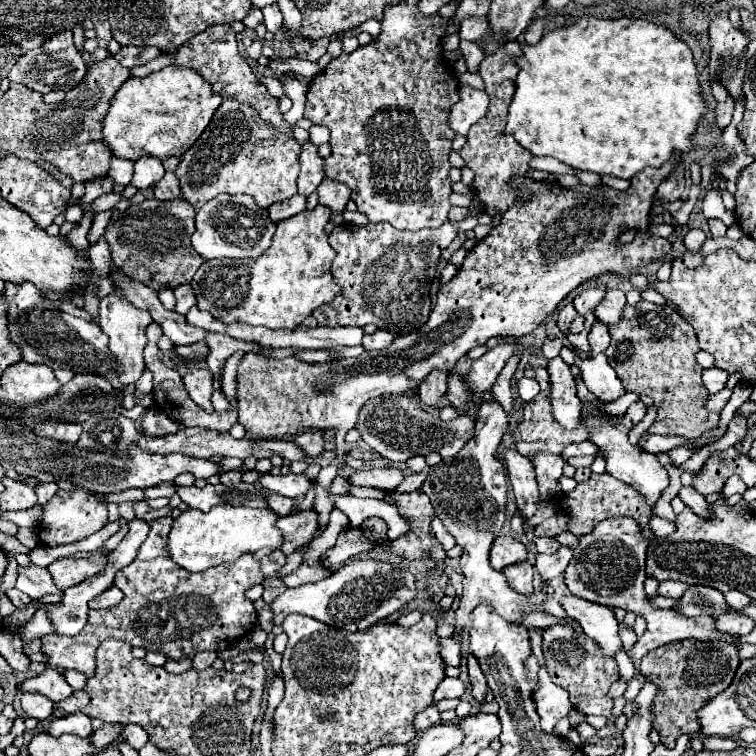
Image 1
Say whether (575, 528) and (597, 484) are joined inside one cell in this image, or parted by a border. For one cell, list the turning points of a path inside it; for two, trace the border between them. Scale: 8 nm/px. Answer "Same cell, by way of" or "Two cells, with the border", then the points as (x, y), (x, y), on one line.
Same cell, by way of (585, 502)

